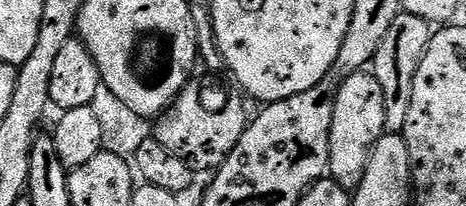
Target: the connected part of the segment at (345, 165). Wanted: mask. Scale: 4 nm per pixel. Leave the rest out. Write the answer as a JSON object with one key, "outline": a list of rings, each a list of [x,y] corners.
{"outline":[[[362,71],[351,75],[351,79],[339,87],[339,95],[335,99],[335,115],[331,115],[328,176],[339,183],[339,187],[357,190],[367,171],[369,157],[384,133],[383,87],[379,87],[372,72]]]}

